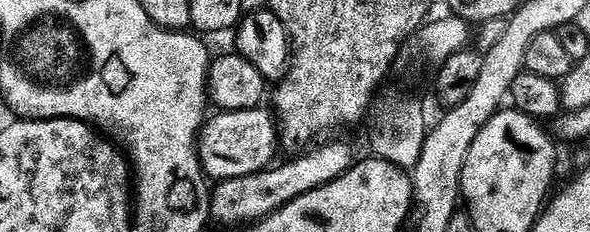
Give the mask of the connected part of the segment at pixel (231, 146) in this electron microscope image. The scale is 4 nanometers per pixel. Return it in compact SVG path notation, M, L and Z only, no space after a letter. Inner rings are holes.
M257 108L254 110L226 110L217 113L217 118L209 117L205 121L204 129L200 131L200 163L204 172L213 183L229 182L235 178L249 178L260 170L269 169L277 161L276 150L281 149L280 128L278 119L271 109Z

